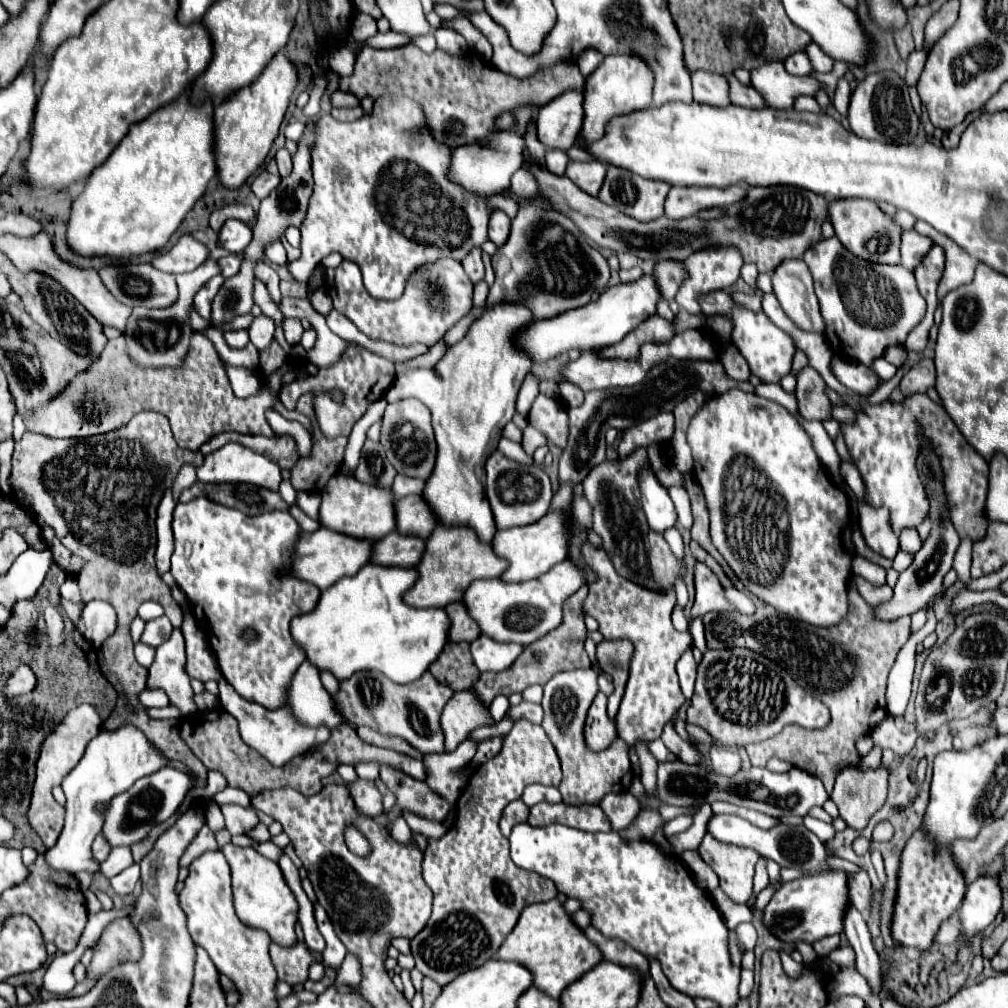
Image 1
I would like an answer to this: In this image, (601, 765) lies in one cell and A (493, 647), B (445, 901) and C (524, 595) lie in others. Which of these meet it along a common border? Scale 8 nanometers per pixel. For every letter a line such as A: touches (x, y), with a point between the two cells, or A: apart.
A: apart
B: touches (555, 751)
C: apart

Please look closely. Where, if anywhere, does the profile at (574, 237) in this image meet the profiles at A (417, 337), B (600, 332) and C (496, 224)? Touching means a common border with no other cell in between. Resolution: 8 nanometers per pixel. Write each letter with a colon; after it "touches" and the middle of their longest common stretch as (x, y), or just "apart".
A: touches (456, 323)
B: touches (565, 311)
C: touches (508, 235)

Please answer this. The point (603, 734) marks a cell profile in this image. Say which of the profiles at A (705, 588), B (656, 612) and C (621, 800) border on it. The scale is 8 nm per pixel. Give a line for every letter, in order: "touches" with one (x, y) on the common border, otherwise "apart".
A: apart
B: touches (616, 728)
C: apart

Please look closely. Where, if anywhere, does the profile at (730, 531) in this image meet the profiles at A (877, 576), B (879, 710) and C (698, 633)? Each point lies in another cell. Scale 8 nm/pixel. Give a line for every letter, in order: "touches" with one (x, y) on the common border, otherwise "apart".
A: touches (852, 565)
B: touches (840, 621)
C: apart

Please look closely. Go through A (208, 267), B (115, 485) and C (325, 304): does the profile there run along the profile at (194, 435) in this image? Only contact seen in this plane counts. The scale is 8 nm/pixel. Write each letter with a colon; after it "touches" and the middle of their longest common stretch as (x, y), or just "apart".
A: touches (158, 367)
B: touches (121, 426)
C: apart

